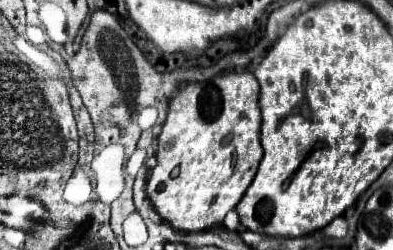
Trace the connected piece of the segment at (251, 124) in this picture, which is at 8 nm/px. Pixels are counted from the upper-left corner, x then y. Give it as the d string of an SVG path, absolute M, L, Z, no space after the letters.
M253 73L217 75L207 83L187 83L169 103L169 113L157 141L157 165L147 179L147 197L155 211L173 229L183 233L197 233L217 227L223 217L237 207L245 195L257 165L263 155L259 141L261 111L259 111L259 83Z

